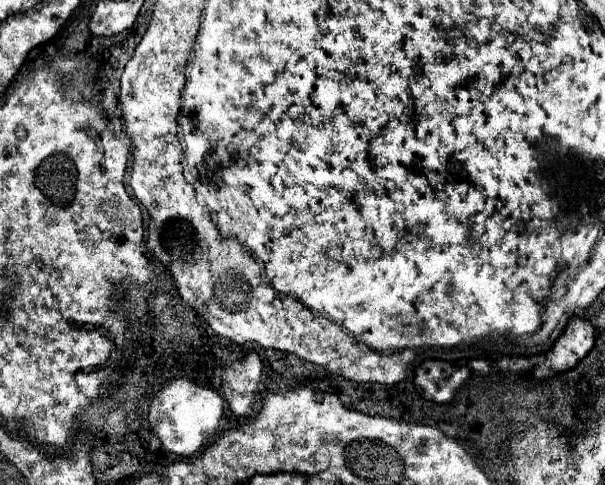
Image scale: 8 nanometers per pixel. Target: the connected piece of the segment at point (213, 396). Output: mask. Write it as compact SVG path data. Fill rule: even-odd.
M177 378L167 382L151 400L149 406L149 424L157 438L163 442L167 452L177 456L191 456L195 454L211 436L211 440L219 432L219 422L223 416L223 398L211 390L197 386L187 378Z

